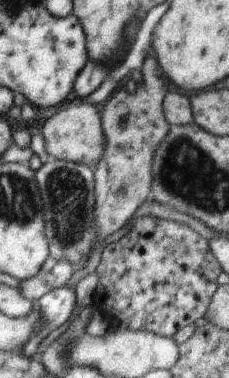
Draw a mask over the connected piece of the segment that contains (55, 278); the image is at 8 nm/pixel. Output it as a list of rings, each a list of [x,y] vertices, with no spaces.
[[[49,257],[44,263],[43,269],[33,278],[19,282],[19,294],[38,303],[38,300],[51,290],[65,286],[73,276],[73,266],[69,260],[61,260]]]

